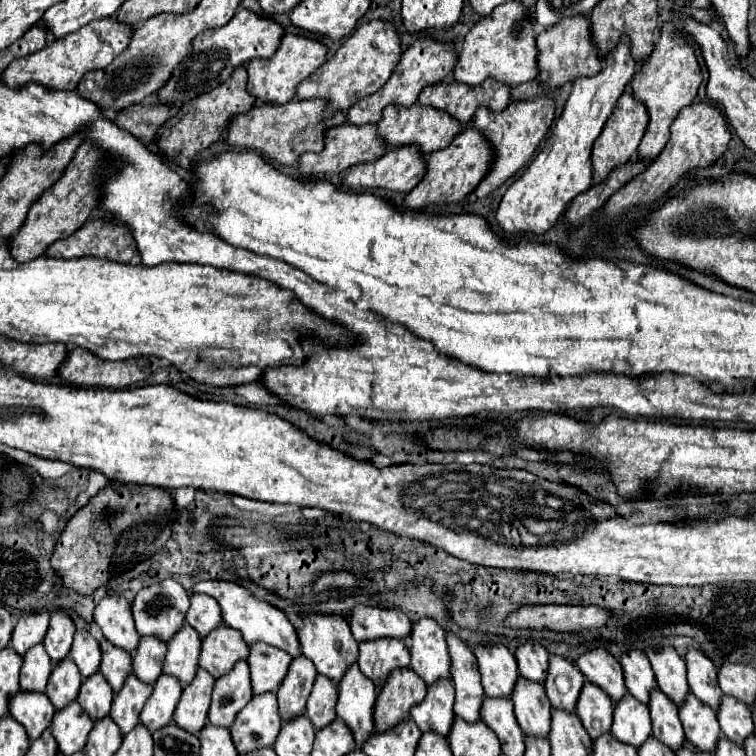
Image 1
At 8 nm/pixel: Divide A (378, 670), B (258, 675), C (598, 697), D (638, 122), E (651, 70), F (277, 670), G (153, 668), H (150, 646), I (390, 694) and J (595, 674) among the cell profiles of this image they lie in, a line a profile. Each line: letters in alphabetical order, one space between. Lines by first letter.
A
B F
C
D
E
G H
I
J

